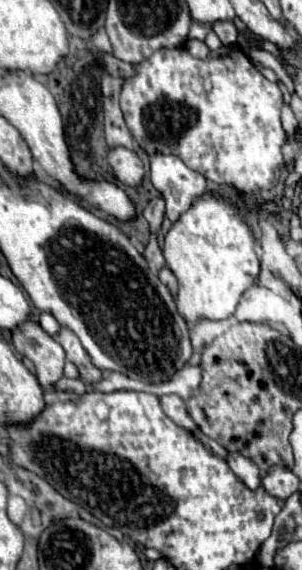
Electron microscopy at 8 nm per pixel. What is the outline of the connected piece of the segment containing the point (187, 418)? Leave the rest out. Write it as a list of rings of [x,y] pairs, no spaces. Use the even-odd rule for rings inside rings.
[[[163,395],[163,397],[161,397],[161,405],[163,405],[165,415],[167,415],[173,423],[177,423],[177,425],[183,427],[183,429],[197,431],[197,425],[195,425],[195,421],[193,421],[193,417],[189,415],[187,403],[185,403],[179,395]]]

